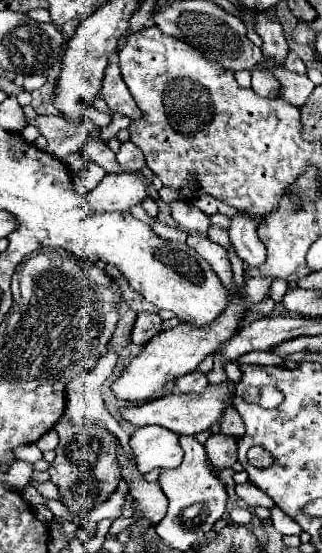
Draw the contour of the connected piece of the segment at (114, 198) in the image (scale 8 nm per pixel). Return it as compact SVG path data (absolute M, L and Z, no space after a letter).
M112 173L86 195L86 203L94 211L128 211L132 205L140 205L146 195L148 191L136 173Z

